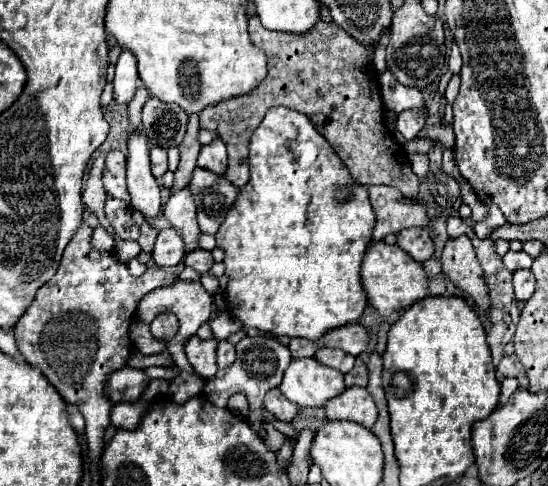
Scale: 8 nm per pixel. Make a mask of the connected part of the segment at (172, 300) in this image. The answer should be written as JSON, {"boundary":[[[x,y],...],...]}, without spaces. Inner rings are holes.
{"boundary":[[[178,280],[174,286],[168,286],[168,288],[158,288],[156,292],[150,292],[148,296],[144,296],[144,300],[140,302],[140,308],[138,308],[138,318],[140,320],[154,320],[160,312],[172,312],[178,316],[179,330],[176,337],[167,342],[167,349],[176,366],[180,370],[186,370],[190,372],[192,366],[188,364],[186,356],[184,356],[184,344],[188,342],[188,338],[192,338],[196,334],[196,330],[210,320],[212,316],[212,296],[204,290],[204,286],[200,282],[184,282],[184,280]]]}

